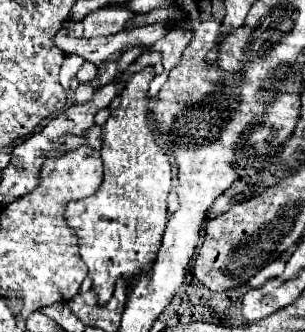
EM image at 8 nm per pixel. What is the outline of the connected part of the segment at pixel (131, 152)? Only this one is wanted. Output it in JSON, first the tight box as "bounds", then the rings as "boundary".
{"bounds":[65,66,171,304],"boundary":[[[149,66],[125,80],[125,88],[119,94],[121,104],[111,110],[109,120],[103,124],[103,184],[93,196],[71,200],[65,208],[65,222],[79,238],[79,254],[89,268],[93,290],[101,304],[113,296],[117,278],[131,280],[135,274],[149,272],[167,224],[171,166],[167,154],[157,144],[147,118],[151,112],[147,90],[153,76],[155,72]]]}

